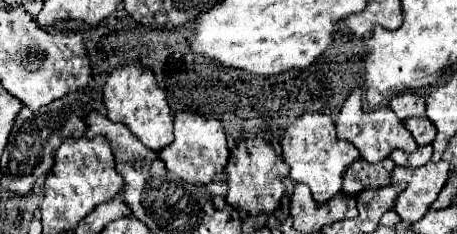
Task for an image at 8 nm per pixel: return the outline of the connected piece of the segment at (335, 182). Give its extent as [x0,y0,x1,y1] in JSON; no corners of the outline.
[281,112,359,202]

